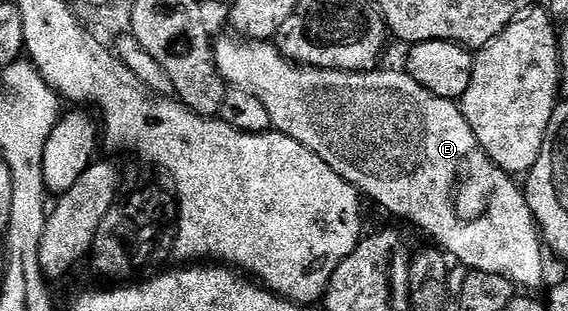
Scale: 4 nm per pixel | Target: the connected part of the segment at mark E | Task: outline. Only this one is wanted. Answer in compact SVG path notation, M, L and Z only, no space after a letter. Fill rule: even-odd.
M234 34L226 35L220 40L218 37L213 44L215 65L221 74L223 83L232 88L245 90L245 94L253 94L253 98L260 100L264 104L265 110L269 110L269 118L274 131L285 134L289 138L301 142L301 146L313 150L313 154L317 154L317 158L321 158L321 162L325 162L338 176L345 178L345 182L349 182L359 189L368 201L370 201L369 199L376 200L385 211L392 212L393 215L400 216L401 219L408 220L411 224L416 224L425 235L432 236L436 240L432 241L452 261L460 260L465 266L464 269L503 276L523 290L535 290L531 288L542 286L543 279L547 276L547 260L543 257L545 245L539 225L536 224L533 214L529 210L529 202L524 189L520 185L518 188L515 185L518 183L508 173L502 172L489 158L489 154L485 154L481 142L477 142L477 134L473 134L469 122L465 122L463 109L456 101L437 98L432 92L421 87L412 76L408 76L403 70L399 70L399 72L379 72L380 70L338 72L332 68L310 68L308 64L297 64L294 60L284 56L274 43L265 40L245 40Z

